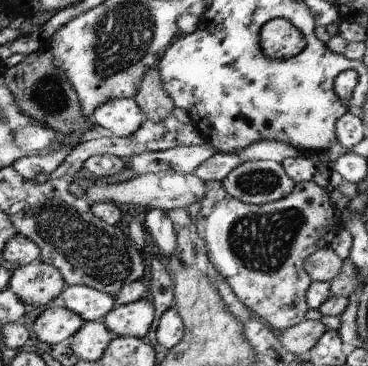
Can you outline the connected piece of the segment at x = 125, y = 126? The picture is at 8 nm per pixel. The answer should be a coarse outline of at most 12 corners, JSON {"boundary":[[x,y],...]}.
{"boundary":[[134,98],[107,101],[93,124],[119,138],[134,135],[146,114]]}

